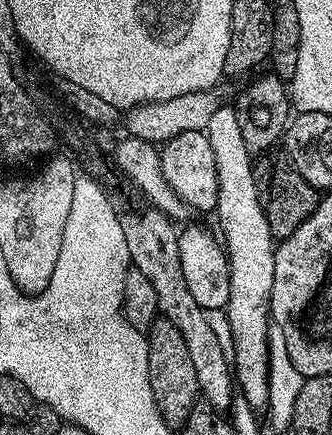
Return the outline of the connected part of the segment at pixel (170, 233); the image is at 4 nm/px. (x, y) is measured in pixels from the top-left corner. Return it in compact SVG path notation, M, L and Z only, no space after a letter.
M147 205L144 208L144 211L123 211L119 216L131 254L130 266L141 272L148 279L149 285L153 285L153 293L157 293L158 314L177 325L177 329L181 329L181 337L185 337L185 346L189 348L193 370L197 373L202 402L220 413L226 412L226 407L232 406L231 391L233 395L233 367L229 362L228 352L225 347L223 352L223 347L219 344L219 335L207 320L210 319L208 312L203 311L201 305L197 305L197 301L193 301L193 296L185 285L176 224L155 207Z

